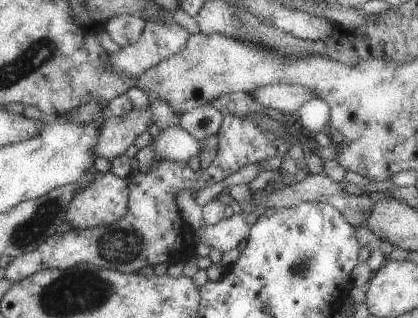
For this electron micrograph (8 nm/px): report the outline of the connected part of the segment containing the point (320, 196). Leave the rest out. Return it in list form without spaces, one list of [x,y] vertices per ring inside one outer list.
[[[308,174],[299,182],[291,182],[286,187],[278,189],[272,193],[264,194],[263,191],[253,193],[253,200],[255,207],[266,206],[268,208],[291,208],[302,202],[320,202],[335,207],[347,220],[349,224],[354,227],[364,226],[368,215],[371,214],[375,203],[365,194],[355,194],[353,190],[345,189],[341,183],[334,182],[332,178],[320,174]]]

